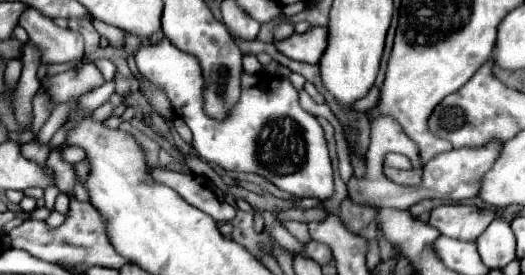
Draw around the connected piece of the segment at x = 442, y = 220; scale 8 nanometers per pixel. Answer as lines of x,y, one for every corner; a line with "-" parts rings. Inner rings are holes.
451,204
451,206
437,206
431,212
429,224
435,226
443,236
475,242
495,218
503,218
503,212

